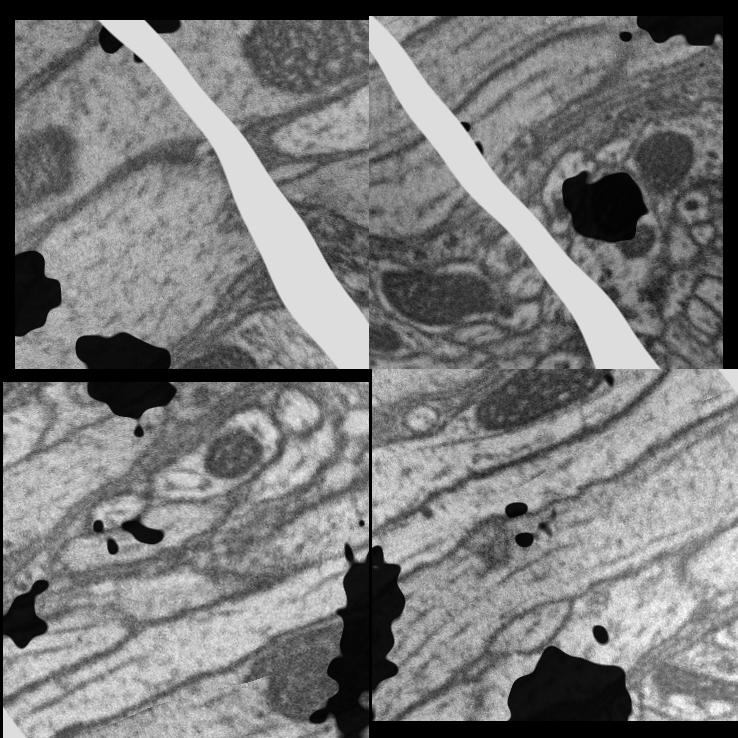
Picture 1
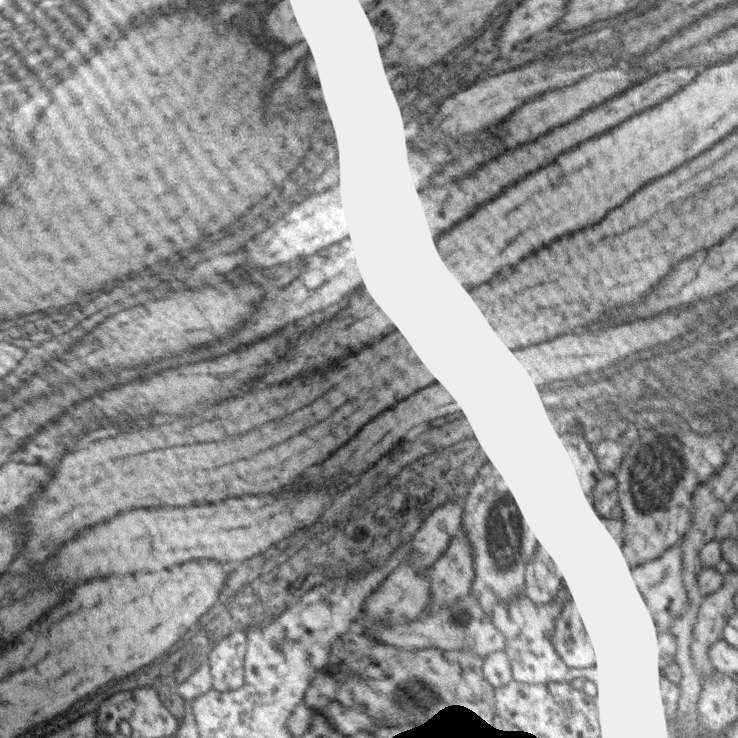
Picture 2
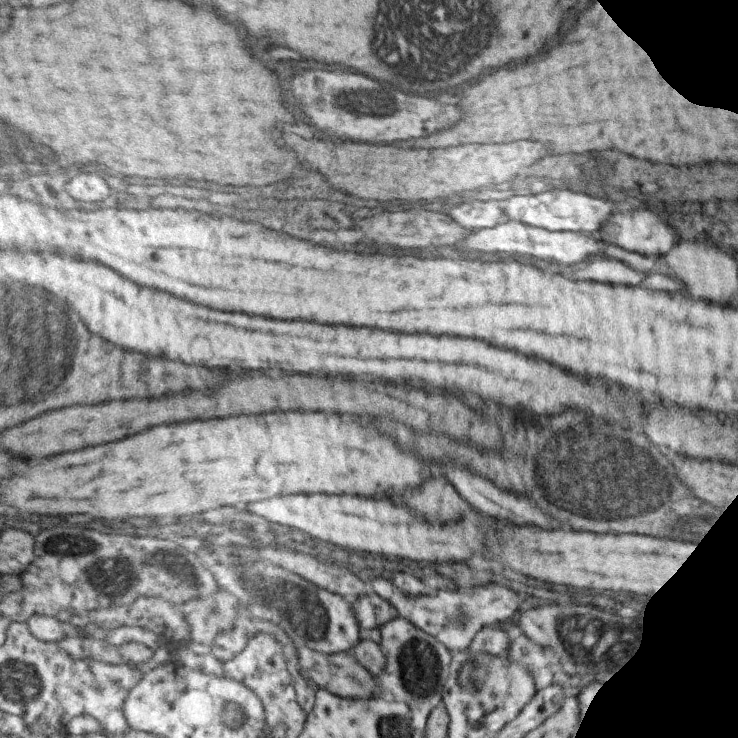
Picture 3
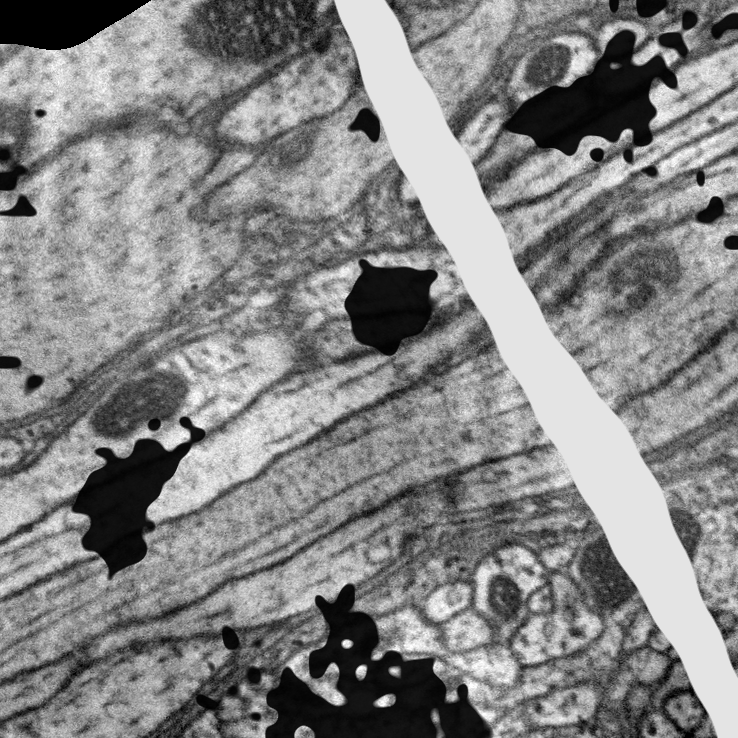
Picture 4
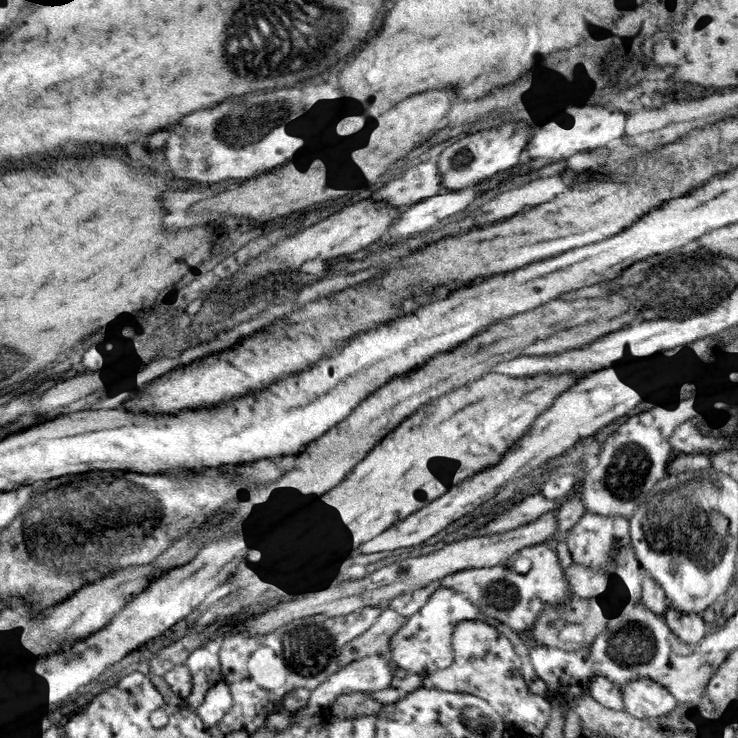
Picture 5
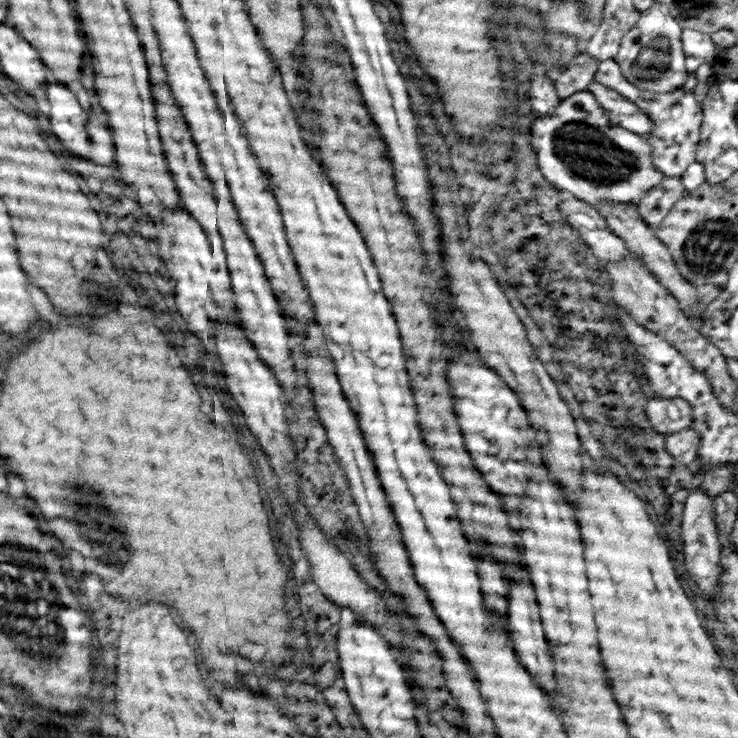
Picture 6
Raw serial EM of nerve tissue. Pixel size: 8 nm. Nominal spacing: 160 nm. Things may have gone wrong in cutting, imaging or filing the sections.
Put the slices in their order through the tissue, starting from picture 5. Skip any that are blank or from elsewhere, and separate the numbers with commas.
5, 3, 1, 4, 2, 6

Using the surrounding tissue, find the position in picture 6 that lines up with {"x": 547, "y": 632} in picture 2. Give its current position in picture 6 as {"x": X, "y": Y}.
{"x": 651, "y": 108}

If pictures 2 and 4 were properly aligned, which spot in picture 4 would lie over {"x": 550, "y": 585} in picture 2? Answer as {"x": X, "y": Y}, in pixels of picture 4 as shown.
{"x": 549, "y": 657}

